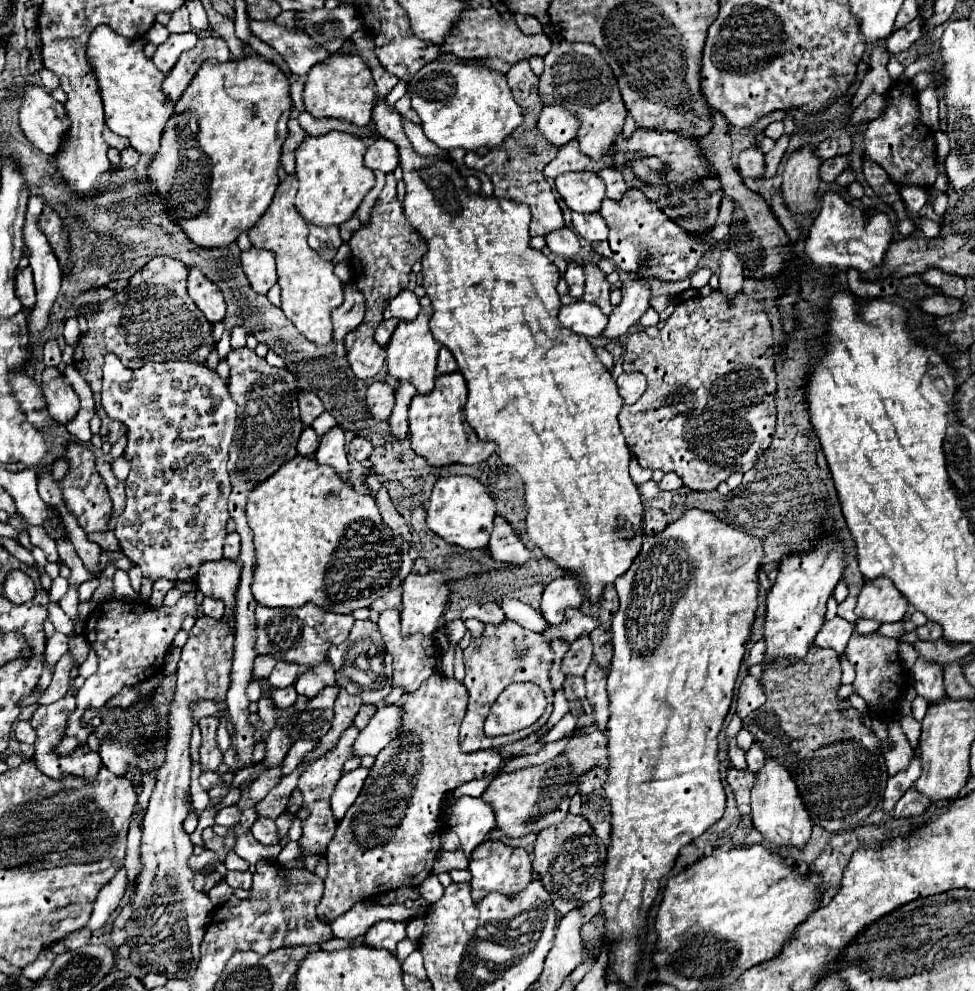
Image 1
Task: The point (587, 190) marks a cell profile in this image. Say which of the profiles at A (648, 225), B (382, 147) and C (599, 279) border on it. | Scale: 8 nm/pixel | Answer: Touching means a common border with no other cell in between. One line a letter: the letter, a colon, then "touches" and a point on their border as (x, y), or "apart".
A: touches (600, 204)
B: apart
C: apart

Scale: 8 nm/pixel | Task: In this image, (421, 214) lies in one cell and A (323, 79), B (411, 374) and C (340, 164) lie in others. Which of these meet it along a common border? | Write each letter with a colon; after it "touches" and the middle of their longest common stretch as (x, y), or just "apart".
A: touches (372, 110)
B: touches (430, 328)
C: apart

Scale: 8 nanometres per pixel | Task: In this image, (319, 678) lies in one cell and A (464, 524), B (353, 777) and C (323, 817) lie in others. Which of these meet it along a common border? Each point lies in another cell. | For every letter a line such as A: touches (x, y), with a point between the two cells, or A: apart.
A: apart
B: apart
C: apart

